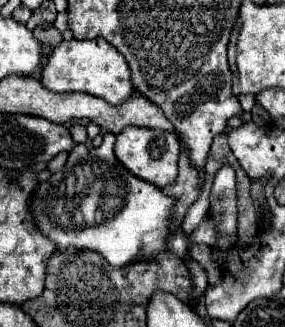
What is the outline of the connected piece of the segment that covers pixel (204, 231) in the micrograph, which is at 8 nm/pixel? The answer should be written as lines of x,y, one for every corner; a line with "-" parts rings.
205,217
203,219
203,223
189,235
189,237
193,237
193,243
203,243
203,245
207,245
207,247
215,247
215,235
217,233
213,233
213,221
209,221
209,217

